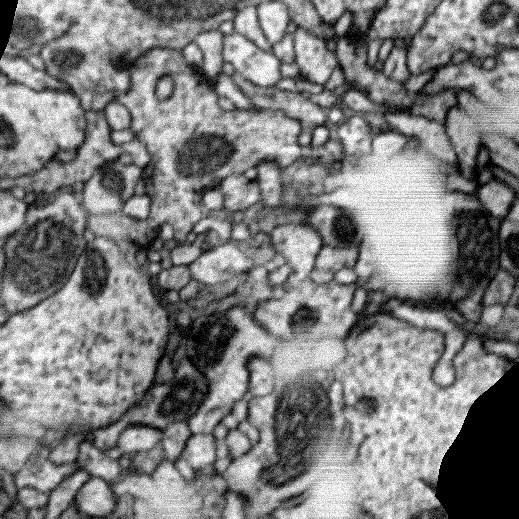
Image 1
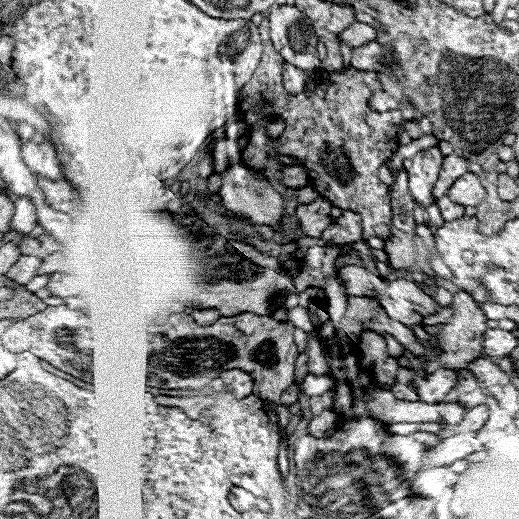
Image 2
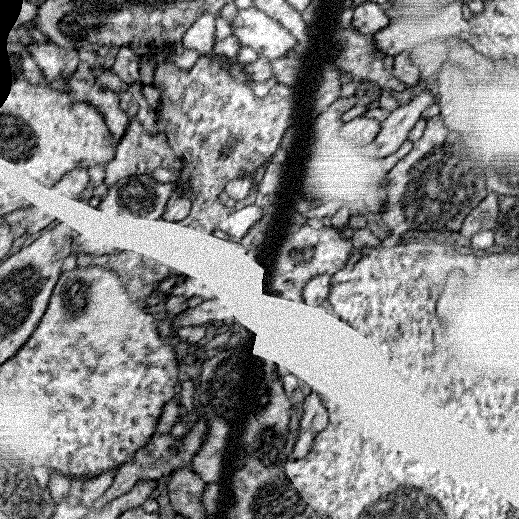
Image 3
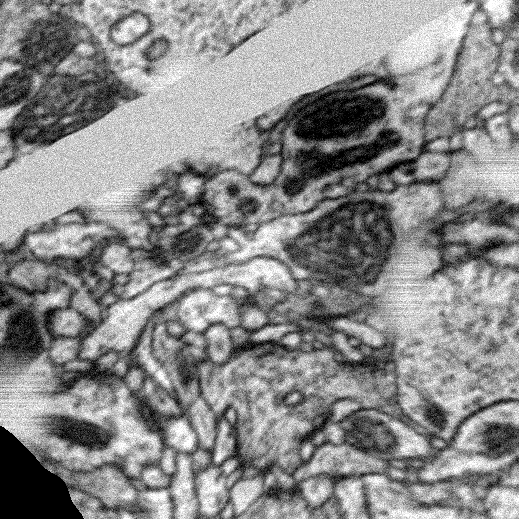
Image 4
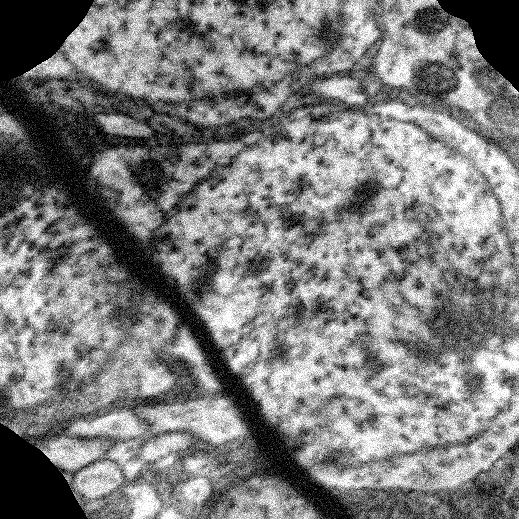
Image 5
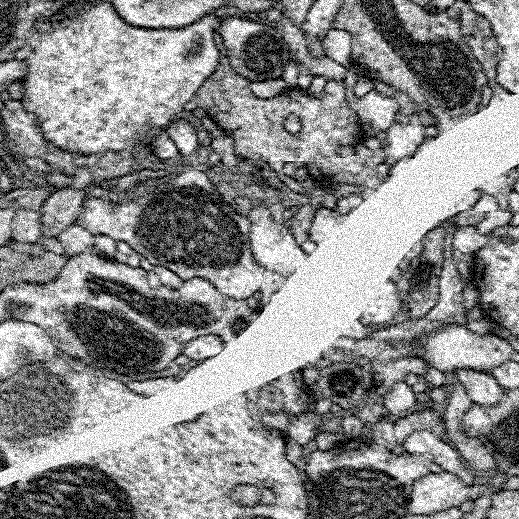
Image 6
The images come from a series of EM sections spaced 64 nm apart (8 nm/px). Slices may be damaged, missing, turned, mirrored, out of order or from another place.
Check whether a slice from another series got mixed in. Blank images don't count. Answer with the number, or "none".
5

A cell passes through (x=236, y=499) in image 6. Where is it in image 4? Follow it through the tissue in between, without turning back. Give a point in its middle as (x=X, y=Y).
(x=159, y=47)

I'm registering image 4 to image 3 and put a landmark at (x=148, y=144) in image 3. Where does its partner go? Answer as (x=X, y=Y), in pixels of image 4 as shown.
(x=333, y=467)

